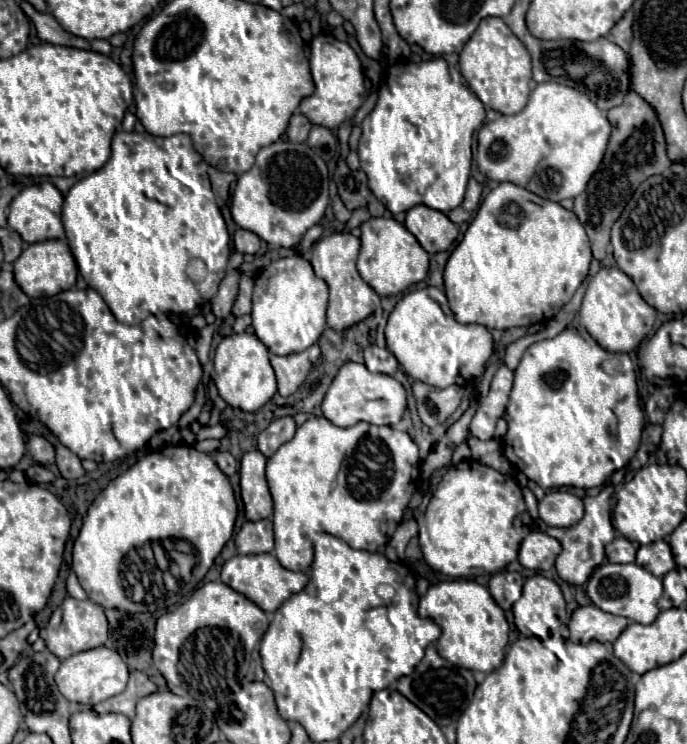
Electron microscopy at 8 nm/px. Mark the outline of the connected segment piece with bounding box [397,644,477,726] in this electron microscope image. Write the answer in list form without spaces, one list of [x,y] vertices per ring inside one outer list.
[[[429,644],[425,648],[425,658],[417,664],[417,668],[413,670],[413,674],[403,676],[403,678],[397,680],[397,690],[409,702],[413,702],[417,708],[421,708],[439,726],[449,726],[449,724],[455,724],[459,720],[459,716],[463,714],[465,706],[473,698],[475,686],[477,684],[473,680],[473,674],[467,668],[463,670],[463,668],[459,668],[459,666],[443,660],[437,654],[435,644]]]

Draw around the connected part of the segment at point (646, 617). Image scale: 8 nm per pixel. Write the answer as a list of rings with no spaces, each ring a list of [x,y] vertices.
[[[603,564],[599,568],[595,568],[595,572],[591,574],[589,582],[587,582],[587,594],[591,598],[591,602],[601,608],[603,612],[609,614],[617,614],[617,616],[625,616],[631,622],[639,622],[639,624],[651,624],[657,614],[657,600],[663,594],[663,584],[659,578],[655,578],[651,572],[647,572],[643,566],[639,564]]]

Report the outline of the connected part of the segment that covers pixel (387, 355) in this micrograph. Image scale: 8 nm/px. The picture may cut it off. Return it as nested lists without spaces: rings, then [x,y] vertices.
[[[369,346],[363,351],[364,364],[371,372],[379,372],[379,374],[389,374],[393,376],[399,368],[397,358],[389,352],[387,348],[379,348],[379,346]]]

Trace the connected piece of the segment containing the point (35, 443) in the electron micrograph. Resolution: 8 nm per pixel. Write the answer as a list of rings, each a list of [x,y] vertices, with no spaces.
[[[29,434],[27,436],[27,452],[35,462],[39,462],[43,466],[51,466],[55,462],[55,448],[43,436]]]

